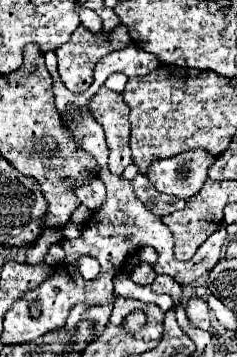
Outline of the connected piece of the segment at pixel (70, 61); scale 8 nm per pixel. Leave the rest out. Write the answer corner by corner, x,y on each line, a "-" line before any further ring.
78,26
70,42
56,50
58,72
68,90
72,92
88,90
88,86
92,84
92,72
96,62
106,54
132,44
130,34
124,26
112,30
110,38
106,34
100,34
100,38
102,40
96,40
96,36
90,34
84,26

